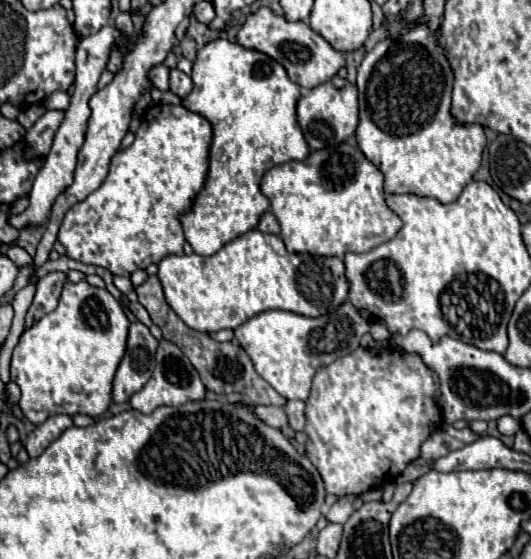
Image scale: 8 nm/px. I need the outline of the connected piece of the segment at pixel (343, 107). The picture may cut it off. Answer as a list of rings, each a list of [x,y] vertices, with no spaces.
[[[335,75],[325,83],[309,89],[297,101],[297,121],[311,149],[323,149],[337,145],[339,141],[347,141],[347,137],[355,133],[355,125],[359,121],[357,87],[351,85],[347,79]]]

